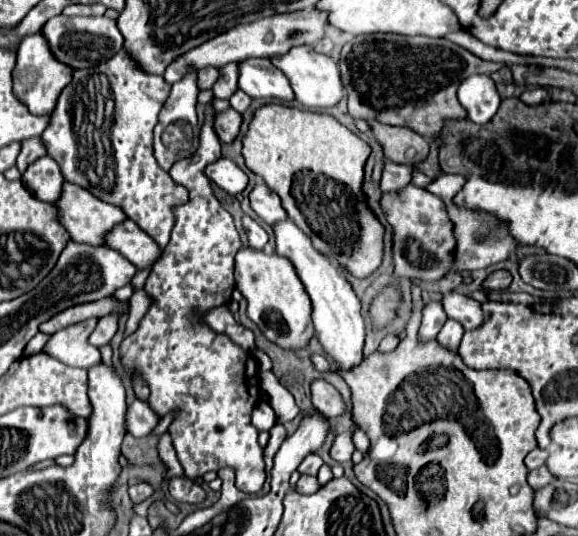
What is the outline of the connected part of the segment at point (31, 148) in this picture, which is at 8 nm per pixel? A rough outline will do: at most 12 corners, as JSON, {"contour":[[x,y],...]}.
{"contour":[[38,137],[22,143],[18,171],[24,173],[36,159],[46,155]]}

